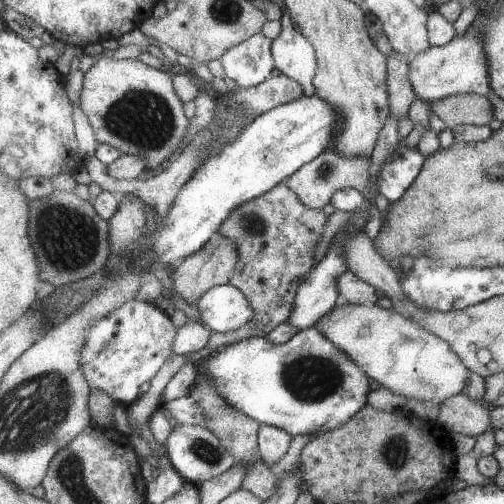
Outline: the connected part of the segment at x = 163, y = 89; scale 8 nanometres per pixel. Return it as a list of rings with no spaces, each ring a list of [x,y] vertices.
[[[104,53],[99,62],[87,70],[81,92],[81,106],[95,129],[97,140],[114,146],[123,154],[147,160],[148,170],[165,164],[181,146],[191,124],[191,119],[185,116],[185,106],[179,98],[173,73],[174,69],[153,68],[137,58],[116,60],[110,53]]]

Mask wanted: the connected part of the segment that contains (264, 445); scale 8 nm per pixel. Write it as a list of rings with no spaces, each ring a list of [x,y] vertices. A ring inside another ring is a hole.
[[[262,425],[258,434],[258,450],[264,462],[270,466],[283,458],[293,442],[293,437],[293,434],[282,428]]]

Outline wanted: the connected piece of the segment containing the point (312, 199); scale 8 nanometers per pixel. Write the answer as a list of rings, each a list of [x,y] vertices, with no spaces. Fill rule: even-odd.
[[[326,150],[322,155],[317,156],[315,160],[305,164],[294,175],[291,175],[287,179],[287,184],[290,185],[293,192],[297,193],[303,204],[307,204],[307,208],[325,208],[327,204],[332,202],[335,192],[339,192],[339,190],[353,188],[353,190],[365,194],[367,186],[371,182],[371,164],[373,164],[372,158],[361,158],[361,156],[347,158],[334,150]]]

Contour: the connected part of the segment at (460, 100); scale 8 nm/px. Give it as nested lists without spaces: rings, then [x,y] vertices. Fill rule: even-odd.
[[[477,93],[445,96],[432,102],[432,108],[451,129],[459,125],[485,126],[495,119],[495,106],[490,97]]]

